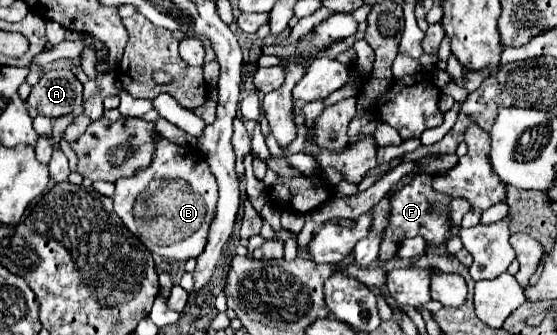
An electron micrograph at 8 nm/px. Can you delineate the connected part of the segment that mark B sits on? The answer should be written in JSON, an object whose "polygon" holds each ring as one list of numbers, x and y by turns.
{"polygon":[[157,138,151,166,131,178,119,178,115,182,113,208,123,224,145,242,153,254,159,254,163,260,185,262,203,252,217,198,217,182,207,160,193,148]]}

